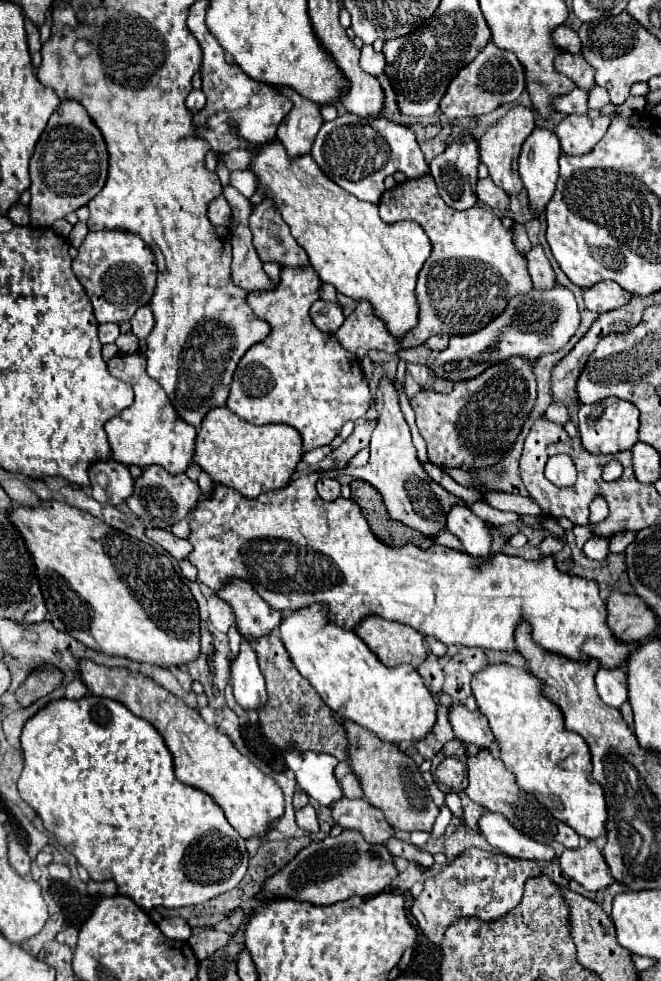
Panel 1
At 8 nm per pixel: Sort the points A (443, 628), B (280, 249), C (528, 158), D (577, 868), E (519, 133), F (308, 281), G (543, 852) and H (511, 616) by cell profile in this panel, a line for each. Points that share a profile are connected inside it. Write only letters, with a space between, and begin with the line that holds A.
A H
B
C
D
E
F
G

